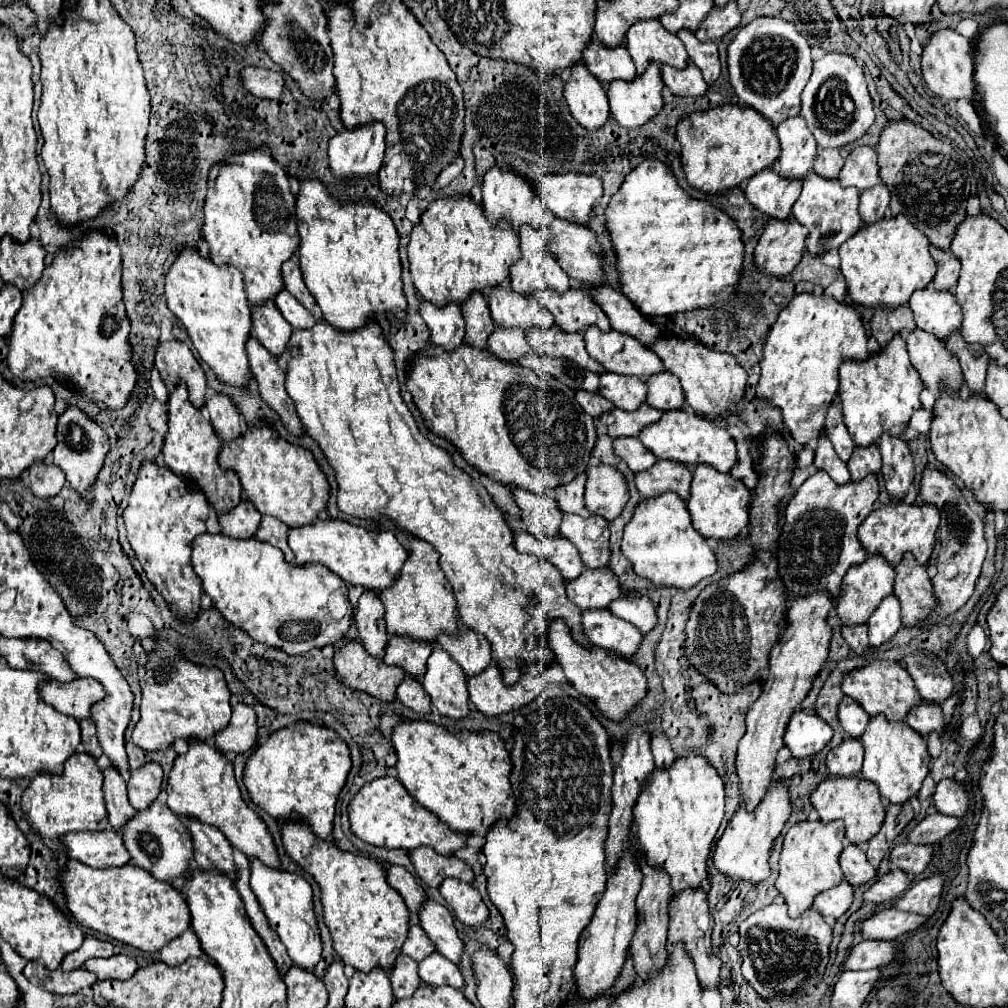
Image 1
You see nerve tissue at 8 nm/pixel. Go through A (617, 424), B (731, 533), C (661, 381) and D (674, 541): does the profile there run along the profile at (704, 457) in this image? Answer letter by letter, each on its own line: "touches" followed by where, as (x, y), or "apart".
A: touches (651, 424)
B: touches (711, 467)
C: touches (673, 409)
D: apart

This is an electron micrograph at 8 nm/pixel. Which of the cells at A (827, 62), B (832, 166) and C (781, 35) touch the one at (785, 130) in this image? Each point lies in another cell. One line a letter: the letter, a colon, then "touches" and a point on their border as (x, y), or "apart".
A: touches (808, 130)
B: touches (814, 159)
C: touches (787, 119)

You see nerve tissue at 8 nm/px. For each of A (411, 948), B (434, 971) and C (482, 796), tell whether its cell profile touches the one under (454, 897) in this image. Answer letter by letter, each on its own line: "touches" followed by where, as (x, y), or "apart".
A: apart
B: apart
C: apart

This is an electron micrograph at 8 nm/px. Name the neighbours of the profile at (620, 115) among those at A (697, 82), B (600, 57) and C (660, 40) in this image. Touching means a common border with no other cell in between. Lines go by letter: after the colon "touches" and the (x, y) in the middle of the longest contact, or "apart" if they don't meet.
A: touches (661, 76)
B: touches (621, 80)
C: touches (647, 69)

